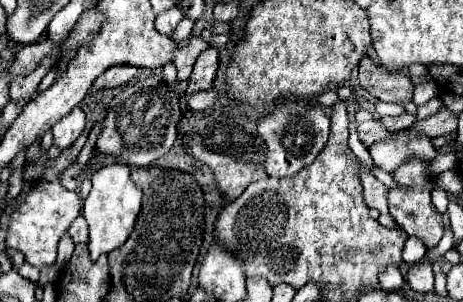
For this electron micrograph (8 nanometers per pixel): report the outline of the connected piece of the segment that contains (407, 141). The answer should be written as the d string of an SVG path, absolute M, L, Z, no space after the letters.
M403 131L399 135L391 135L383 141L377 141L369 147L369 153L375 165L389 173L393 173L393 169L397 169L397 165L401 165L409 157L431 161L437 155L431 137L419 135L415 131Z

